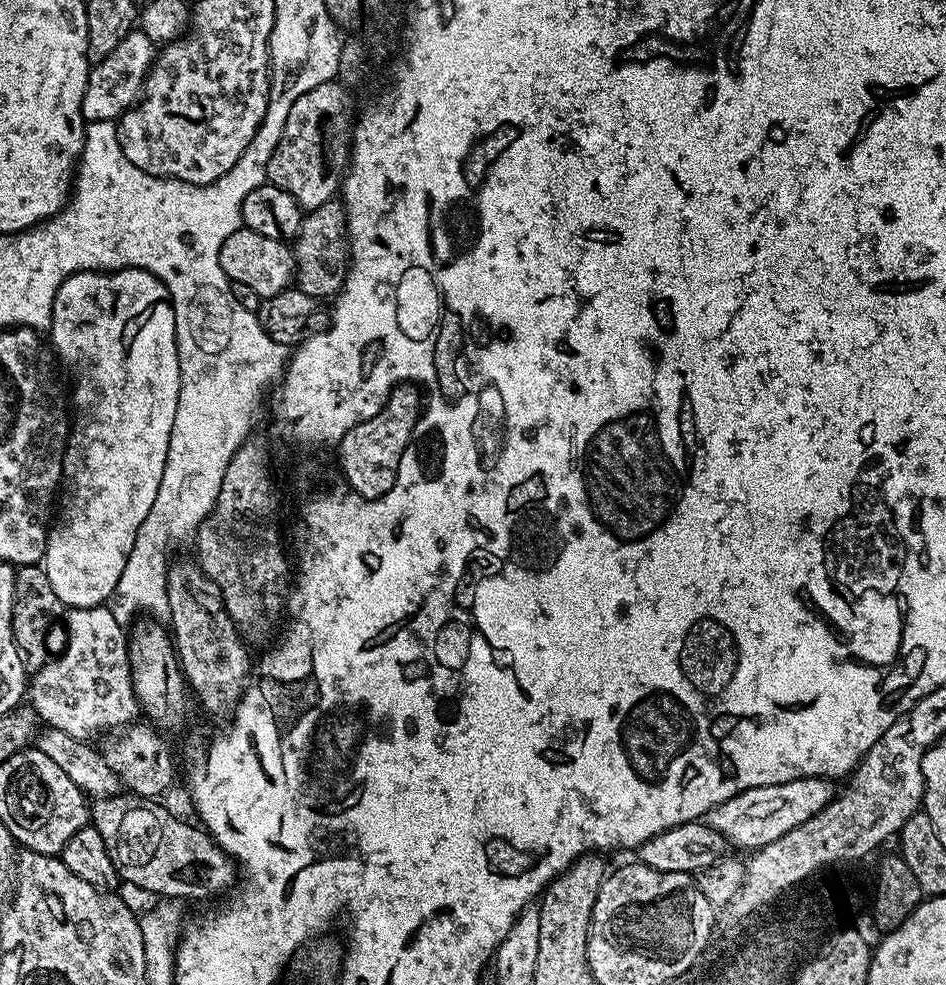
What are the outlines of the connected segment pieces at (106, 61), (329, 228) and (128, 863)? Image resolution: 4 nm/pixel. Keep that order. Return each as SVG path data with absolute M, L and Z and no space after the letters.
M134 30L106 54L106 58L95 61L88 69L86 90L82 94L82 110L85 121L114 120L120 117L140 99L144 90L144 79L152 69L152 63L158 55L157 45L146 34Z
M333 198L322 202L322 206L305 211L291 250L296 263L295 287L300 288L302 294L317 298L335 297L343 288L350 267L348 217L344 214L343 203Z
M133 794L102 796L91 801L91 827L102 834L106 854L110 854L110 862L114 862L117 877L144 892L160 896L156 898L171 898L176 902L223 897L237 883L236 861L220 849L203 827L179 820L166 805L159 803L162 803L159 799Z

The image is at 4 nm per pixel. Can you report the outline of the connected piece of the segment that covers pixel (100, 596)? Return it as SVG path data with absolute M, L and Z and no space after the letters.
M118 268L98 272L79 272L66 278L66 282L58 286L52 307L52 322L48 325L46 332L47 335L52 335L50 348L55 359L59 363L61 360L68 367L69 374L72 375L70 404L74 409L74 430L69 431L68 443L64 446L64 474L62 477L64 517L61 518L57 528L55 525L48 529L48 541L42 567L46 578L50 578L50 586L54 594L58 594L65 609L99 608L111 597L113 590L118 586L118 578L122 578L122 570L126 570L126 558L134 546L138 526L146 522L146 514L150 514L150 506L154 506L154 498L158 498L158 486L162 486L162 470L166 470L170 430L174 426L174 410L178 410L178 390L180 389L180 363L176 349L176 315L172 309L172 299L166 286L157 276L146 270Z

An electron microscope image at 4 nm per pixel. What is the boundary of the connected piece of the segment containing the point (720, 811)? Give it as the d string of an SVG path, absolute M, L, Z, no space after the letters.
M807 776L794 782L751 788L713 808L706 822L726 837L729 845L755 850L770 842L778 842L782 834L788 834L794 826L814 818L814 814L822 811L838 795L838 788L832 784L835 783L823 776Z

